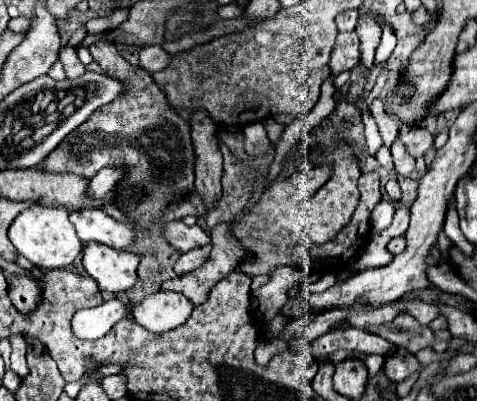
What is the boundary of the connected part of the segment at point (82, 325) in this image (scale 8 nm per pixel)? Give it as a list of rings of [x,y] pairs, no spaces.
[[[113,298],[113,300],[99,304],[97,308],[79,310],[73,316],[71,326],[73,326],[73,334],[77,338],[97,340],[97,338],[105,336],[123,318],[125,318],[125,306],[121,304],[121,300]]]

